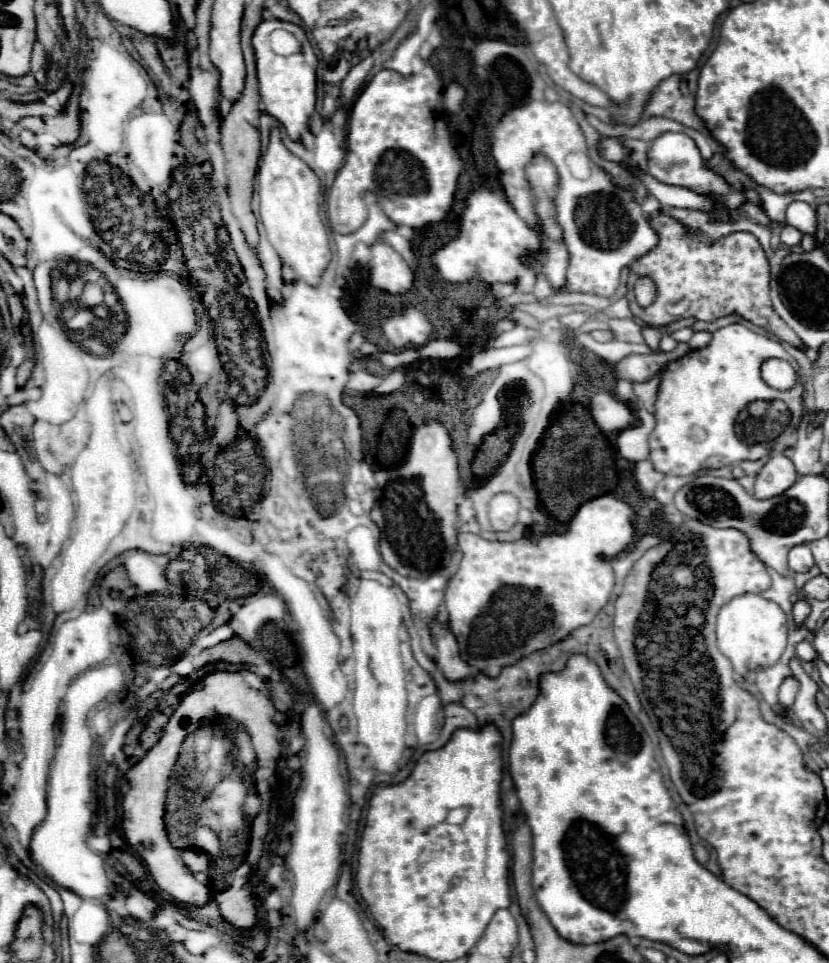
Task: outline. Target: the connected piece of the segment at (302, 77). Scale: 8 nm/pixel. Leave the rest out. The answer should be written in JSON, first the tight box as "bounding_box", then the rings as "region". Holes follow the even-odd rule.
{"bounding_box":[253,19,317,141],"region":[[[267,19],[257,25],[257,29],[253,33],[253,49],[255,49],[255,59],[257,59],[257,79],[259,79],[259,95],[261,95],[263,109],[269,115],[273,115],[279,123],[283,123],[283,127],[287,129],[287,133],[293,141],[299,141],[301,129],[307,125],[307,121],[315,109],[317,55],[305,37],[305,31],[299,25],[287,23],[287,21],[277,21],[277,19]],[[275,29],[291,31],[297,39],[303,41],[303,49],[289,57],[275,55],[273,49],[269,47],[269,35]]]}

